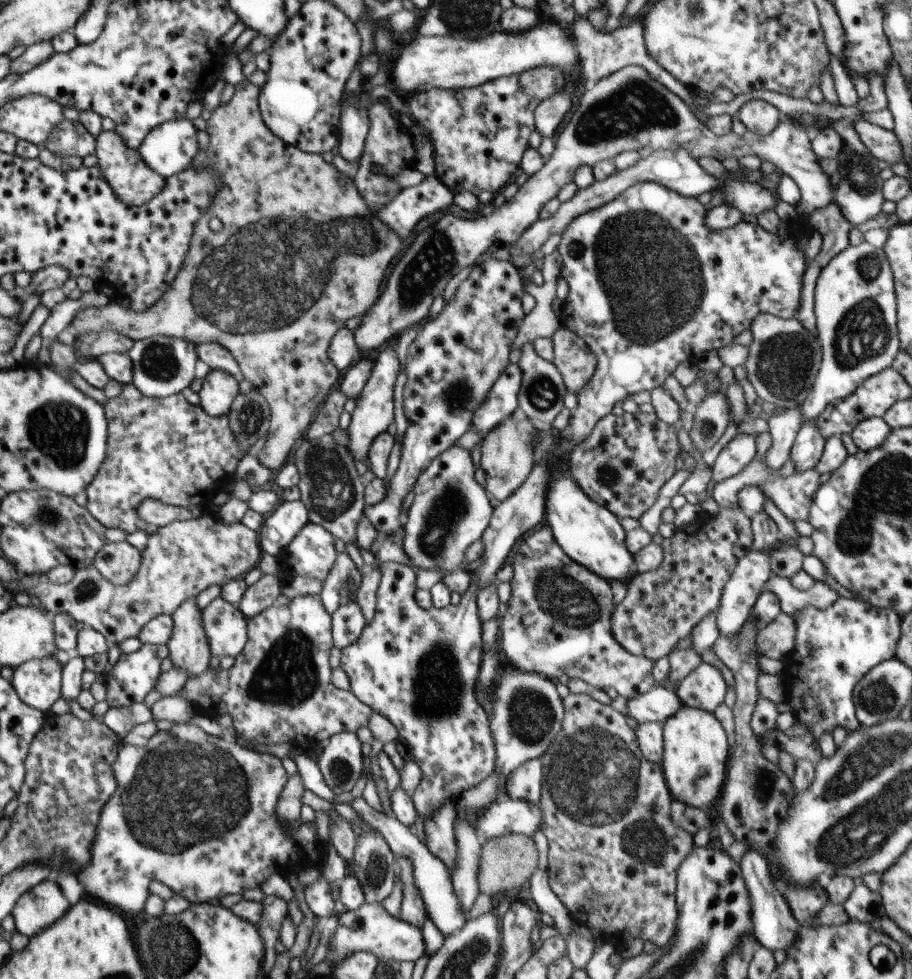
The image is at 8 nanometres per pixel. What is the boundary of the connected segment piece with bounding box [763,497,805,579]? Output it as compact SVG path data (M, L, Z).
M765 497L763 510L777 524L780 534L779 545L771 550L772 573L790 579L803 569L805 555L797 545L797 540L801 535L794 527L794 521L790 520L770 497Z

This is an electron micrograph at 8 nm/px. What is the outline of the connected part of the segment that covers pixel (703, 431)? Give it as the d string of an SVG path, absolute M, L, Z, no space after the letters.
M724 390L706 395L703 402L694 408L694 419L689 436L698 452L710 450L728 426L729 407Z

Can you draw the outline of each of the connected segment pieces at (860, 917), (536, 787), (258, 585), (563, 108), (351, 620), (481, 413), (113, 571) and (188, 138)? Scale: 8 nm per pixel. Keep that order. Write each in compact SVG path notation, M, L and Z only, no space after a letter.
M862 879L853 880L854 889L843 908L851 920L872 924L882 919L885 914L883 901L879 892L873 892L863 884Z
M540 759L524 762L507 777L506 795L513 800L524 800L539 805L543 790L543 775Z
M263 575L246 589L238 608L249 619L271 607L281 594L282 580L278 575Z
M556 92L554 96L544 100L534 112L535 131L541 138L553 138L564 120L566 113L570 111L575 100L571 99L570 92Z
M357 602L339 606L331 617L333 644L340 650L358 642L363 628L367 625Z
M510 363L488 391L485 403L475 410L471 430L476 429L486 434L512 415L519 407L521 380L522 371L519 365Z
M108 541L95 554L95 567L117 587L134 580L141 565L141 552L130 543Z
M188 118L162 123L137 148L148 166L164 178L190 168L198 152L196 128Z

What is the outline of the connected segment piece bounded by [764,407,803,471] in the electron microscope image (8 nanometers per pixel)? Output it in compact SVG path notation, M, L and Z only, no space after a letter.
M799 408L784 410L784 414L768 420L771 447L764 458L771 471L779 471L791 455L792 445L803 423Z

